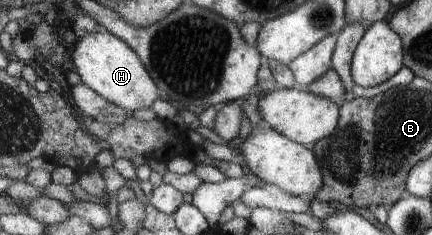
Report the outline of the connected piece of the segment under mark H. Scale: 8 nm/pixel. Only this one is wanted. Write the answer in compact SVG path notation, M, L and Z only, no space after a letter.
M96 31L84 35L72 48L71 60L82 82L125 111L148 108L160 94L138 55L113 32Z

